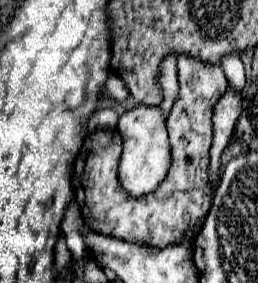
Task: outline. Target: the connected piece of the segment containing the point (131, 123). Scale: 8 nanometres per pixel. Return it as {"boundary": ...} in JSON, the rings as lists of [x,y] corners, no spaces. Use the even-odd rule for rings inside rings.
{"boundary":[[[137,105],[131,111],[125,111],[119,117],[119,133],[123,137],[123,155],[119,165],[119,179],[123,181],[123,189],[131,197],[143,197],[167,177],[171,167],[171,143],[165,127],[165,115],[159,107]]]}

